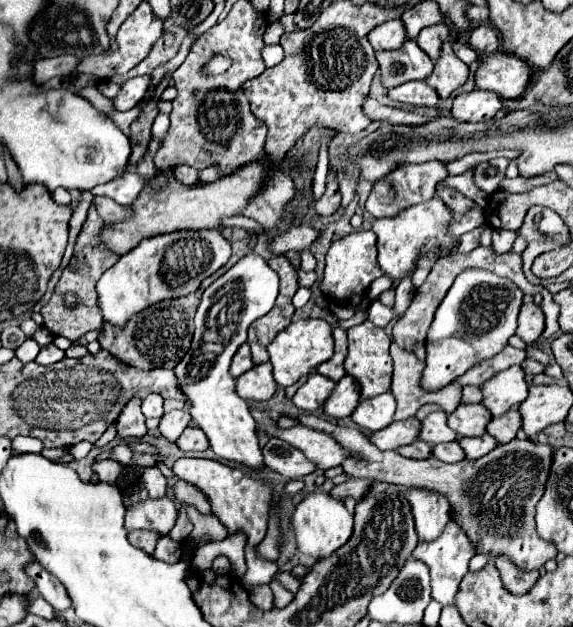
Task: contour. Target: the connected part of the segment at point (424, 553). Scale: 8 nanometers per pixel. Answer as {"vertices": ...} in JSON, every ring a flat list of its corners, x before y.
{"vertices":[[454,520,448,522,448,526,442,532,442,536,436,538,434,542,418,542,418,546,414,548,412,554,418,560,422,560,424,564,428,564,430,578,432,578,432,598,436,602,440,602,442,606,454,604,456,594,460,590,460,582,462,582,464,574,468,572,468,562,474,556,474,552,476,550,472,548,472,542,468,540,468,536,462,532,462,528]]}

